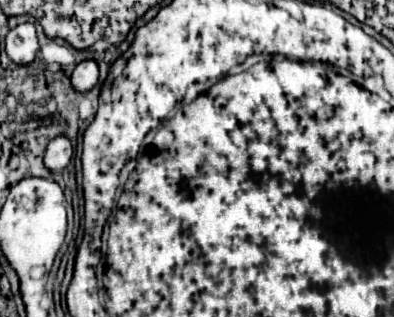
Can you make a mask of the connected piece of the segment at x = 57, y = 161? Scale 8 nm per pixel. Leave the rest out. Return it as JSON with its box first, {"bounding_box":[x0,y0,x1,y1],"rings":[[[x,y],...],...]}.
{"bounding_box":[44,135,72,171],"rings":[[[58,135],[48,143],[46,155],[44,155],[44,165],[50,171],[62,171],[72,159],[72,143],[66,135]]]}

